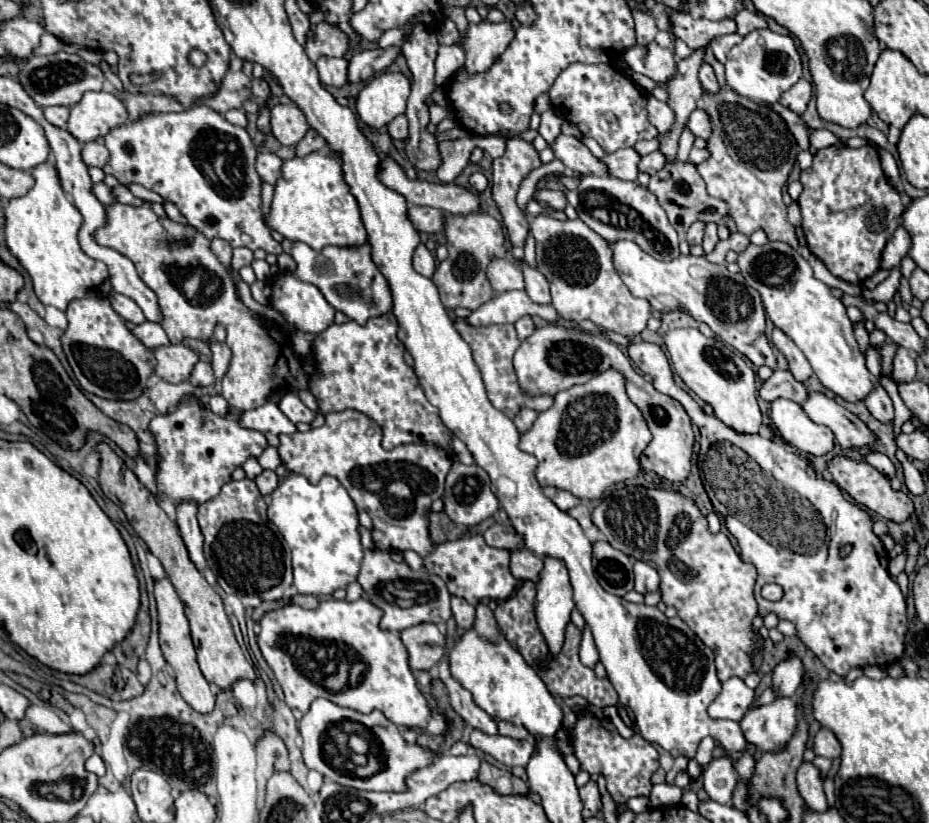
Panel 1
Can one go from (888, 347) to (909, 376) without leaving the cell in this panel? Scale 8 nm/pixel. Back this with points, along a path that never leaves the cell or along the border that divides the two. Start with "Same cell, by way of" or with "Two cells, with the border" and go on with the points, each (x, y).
Two cells, with the border (889, 378), (890, 373), (892, 372), (893, 360), (894, 357), (897, 355), (899, 346)

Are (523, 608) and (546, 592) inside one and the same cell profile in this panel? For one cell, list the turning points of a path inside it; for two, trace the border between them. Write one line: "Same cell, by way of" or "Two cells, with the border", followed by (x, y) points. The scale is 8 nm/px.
Two cells, with the border (536, 583), (535, 620), (539, 630), (541, 630), (541, 634), (543, 634), (543, 638), (545, 638), (545, 642), (547, 642), (550, 655)

